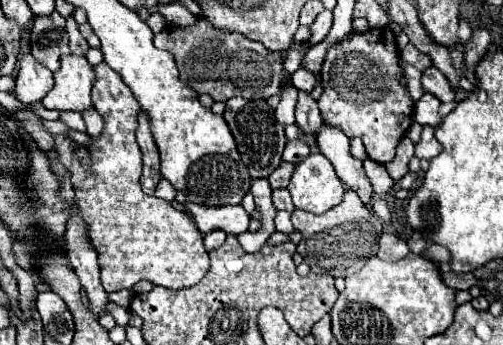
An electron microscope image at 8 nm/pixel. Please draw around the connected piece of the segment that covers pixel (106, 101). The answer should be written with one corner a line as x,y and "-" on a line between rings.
102,61
94,71
96,83
92,89
92,103
104,119
104,129
86,145
90,167
86,169
80,163
76,157
78,143
68,135
54,135
54,153
70,173
76,193
74,205
82,213
88,239
98,253
102,285
108,293
130,289
142,279
168,289
194,287
210,269
202,235
196,225
168,201
142,193
138,183
142,175
142,153
136,143
138,113
142,107
112,67

